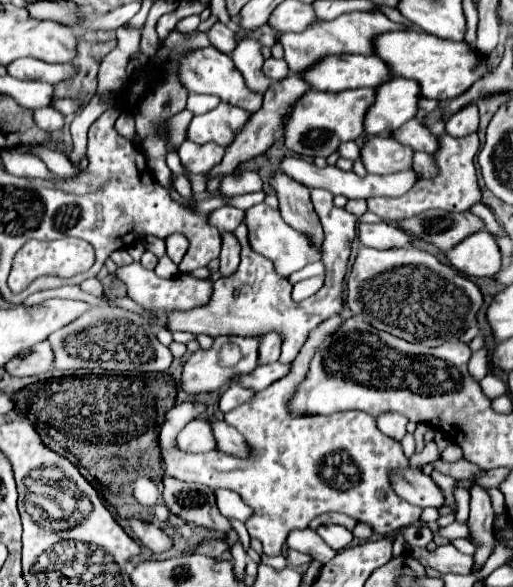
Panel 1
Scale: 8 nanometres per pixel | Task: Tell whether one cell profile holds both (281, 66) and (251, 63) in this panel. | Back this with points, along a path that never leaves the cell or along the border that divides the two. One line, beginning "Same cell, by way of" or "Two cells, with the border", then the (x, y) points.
Two cells, with the border (264, 60), (262, 66), (263, 75), (266, 75), (269, 79), (271, 79), (272, 82)

